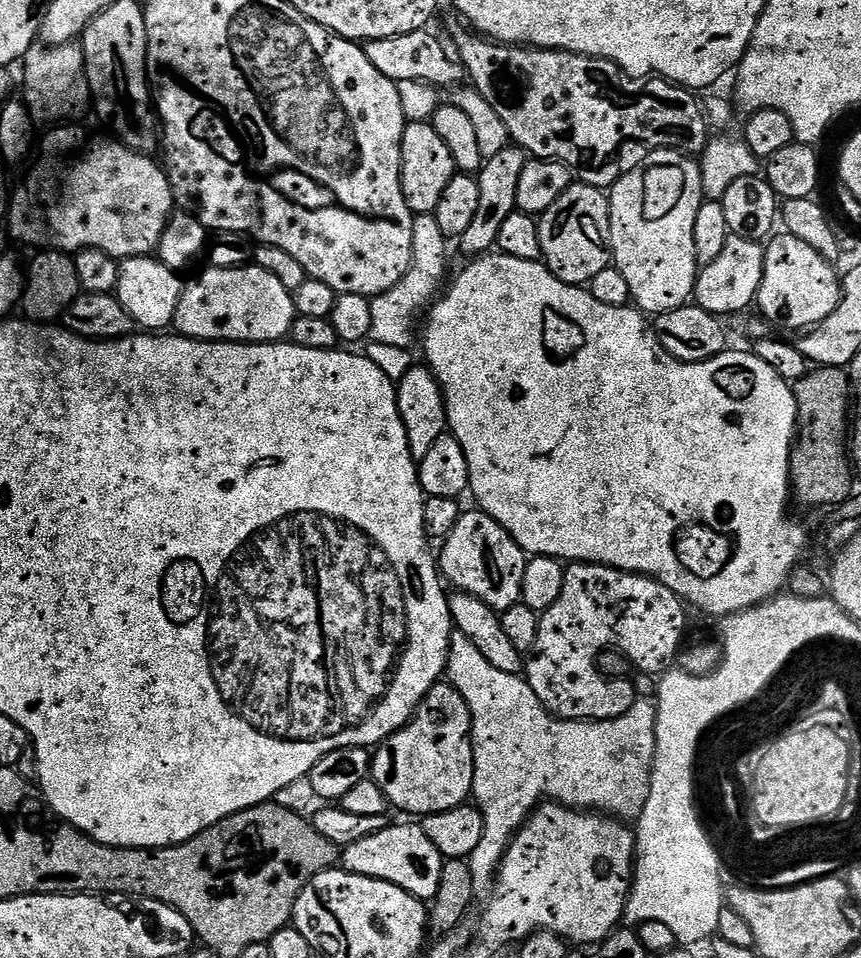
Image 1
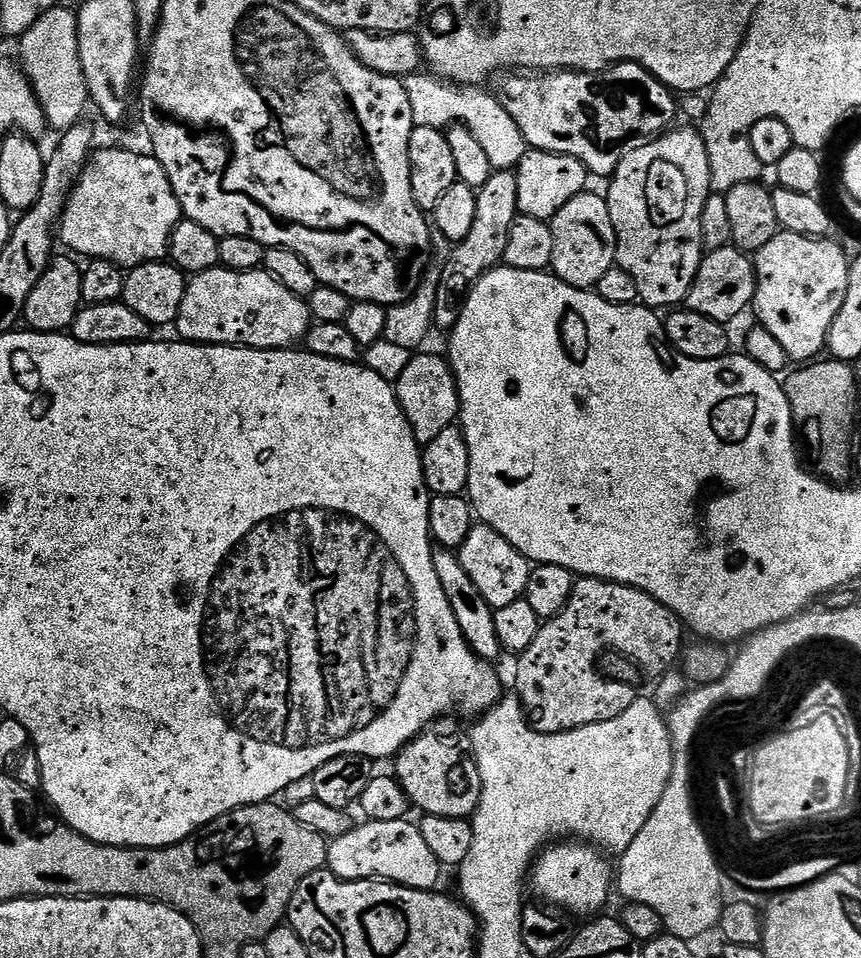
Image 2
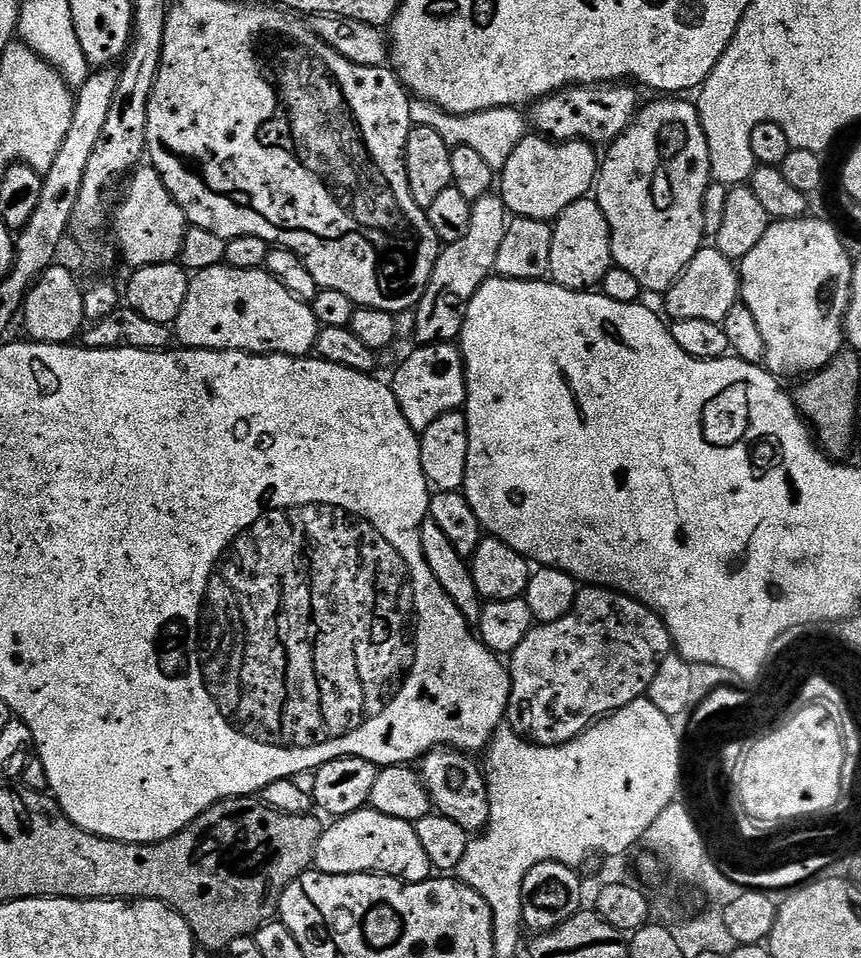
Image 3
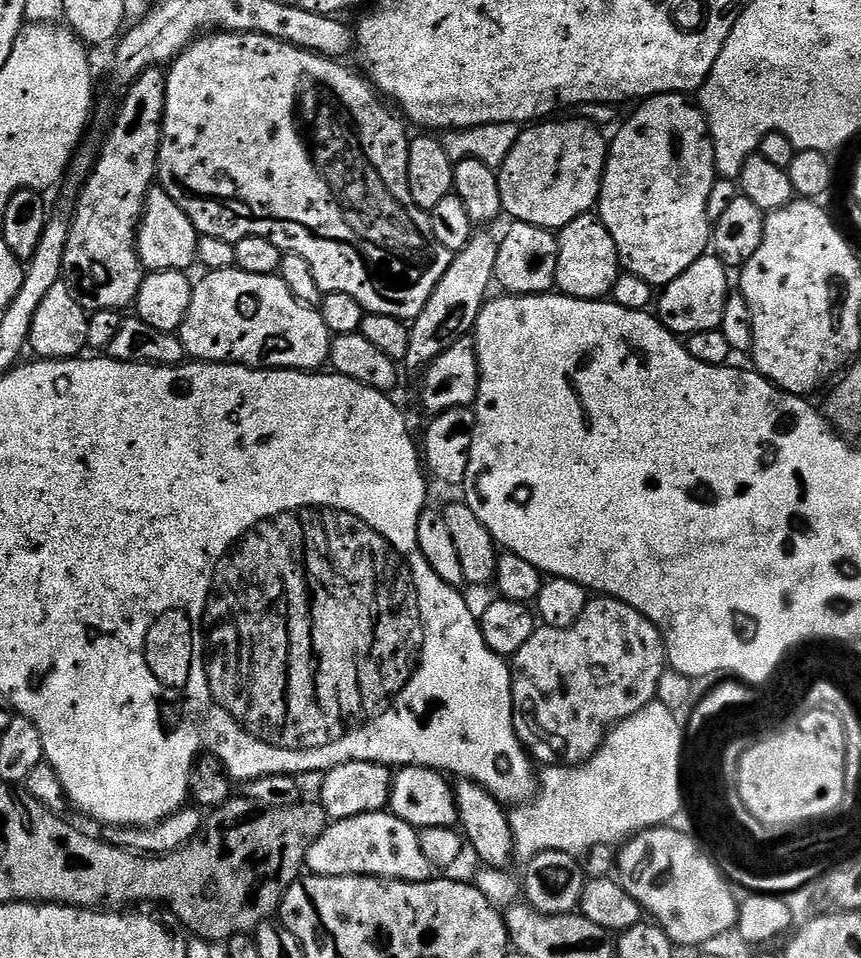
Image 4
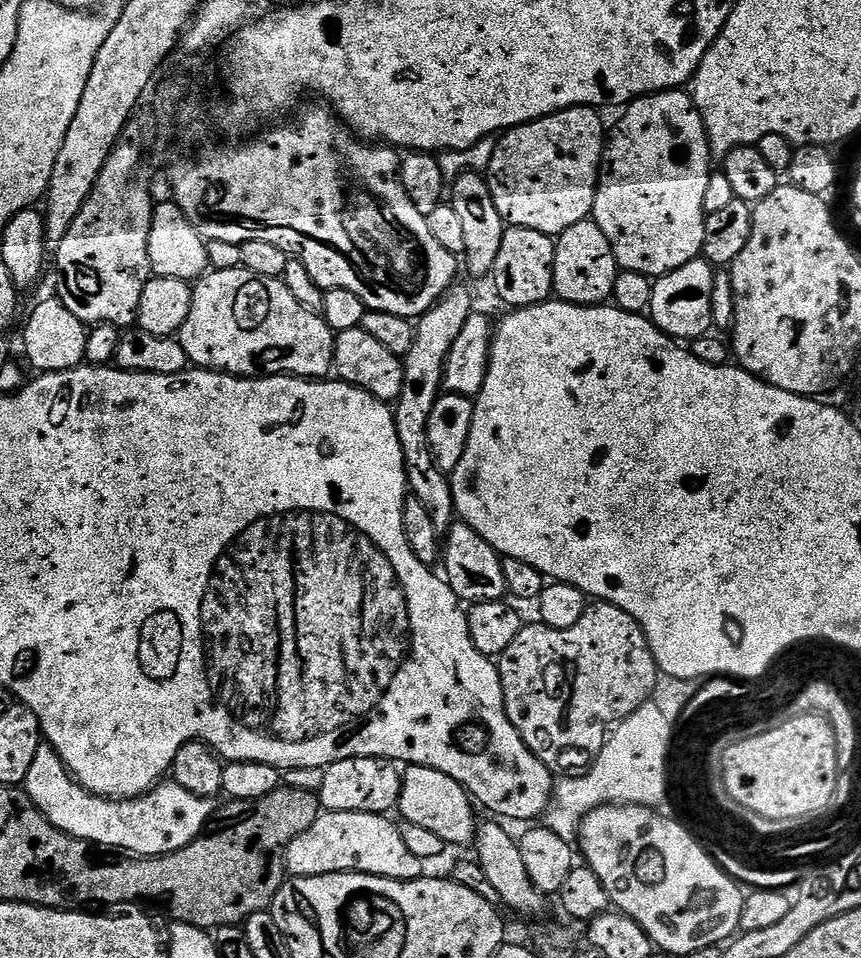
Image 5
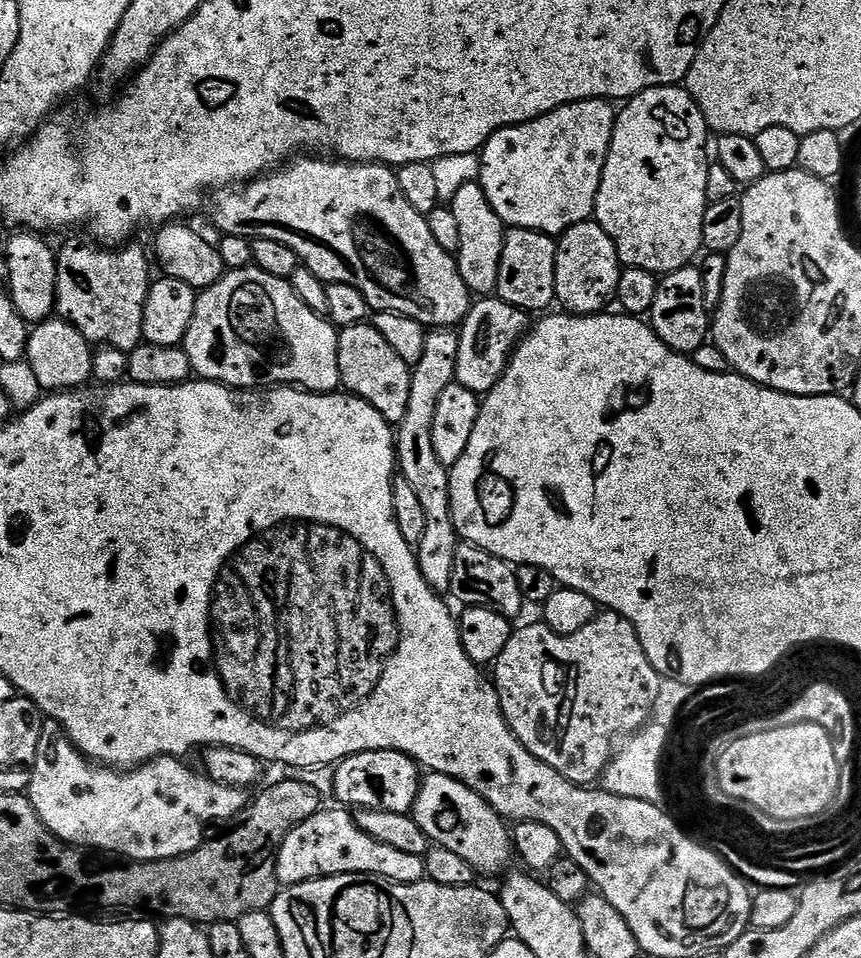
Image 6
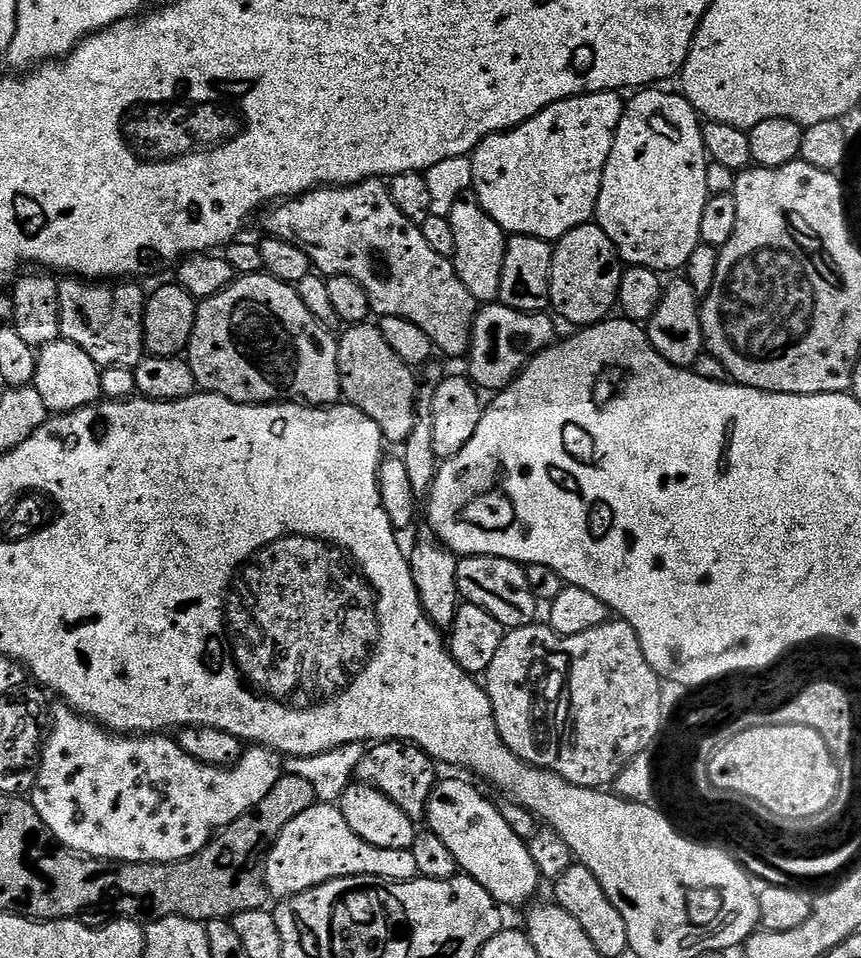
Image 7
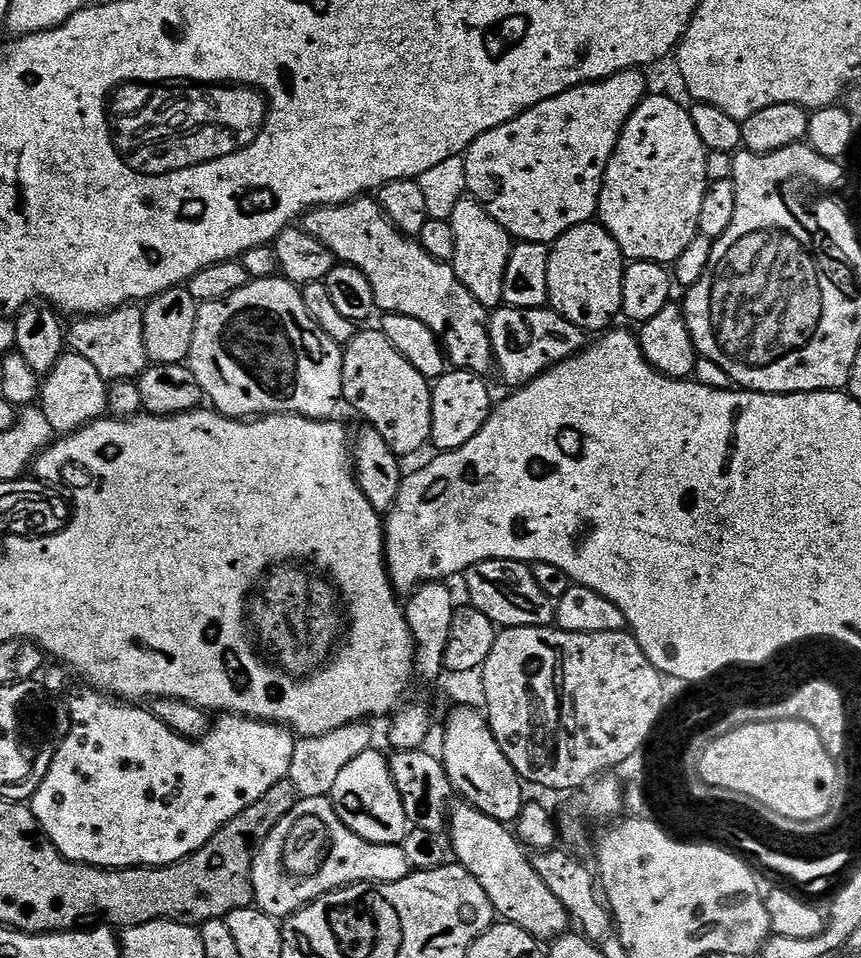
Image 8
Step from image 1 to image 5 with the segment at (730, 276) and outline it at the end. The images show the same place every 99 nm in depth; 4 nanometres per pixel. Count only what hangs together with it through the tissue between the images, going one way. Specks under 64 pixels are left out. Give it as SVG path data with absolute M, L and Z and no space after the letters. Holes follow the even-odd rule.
M703 258L686 262L665 276L655 277L652 286L650 319L661 332L677 342L691 342L700 336L709 335L712 327L710 298L714 295L714 278L717 269Z

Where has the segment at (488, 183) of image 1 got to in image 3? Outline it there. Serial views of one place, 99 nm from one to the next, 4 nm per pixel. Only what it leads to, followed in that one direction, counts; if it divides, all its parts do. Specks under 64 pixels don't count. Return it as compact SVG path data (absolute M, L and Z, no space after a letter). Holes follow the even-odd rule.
M489 194L472 201L470 230L462 242L447 245L436 260L434 274L426 286L424 296L414 309L416 328L414 340L417 345L450 344L460 339L464 315L474 294L495 273L498 250L510 223L508 207L498 194Z

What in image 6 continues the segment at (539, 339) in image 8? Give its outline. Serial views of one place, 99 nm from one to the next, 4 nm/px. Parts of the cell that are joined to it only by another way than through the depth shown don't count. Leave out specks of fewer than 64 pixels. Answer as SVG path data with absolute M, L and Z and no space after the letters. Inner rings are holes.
M480 298L473 303L468 317L459 325L458 366L456 383L477 394L487 394L499 382L516 345L530 327L529 313L510 306L499 298Z

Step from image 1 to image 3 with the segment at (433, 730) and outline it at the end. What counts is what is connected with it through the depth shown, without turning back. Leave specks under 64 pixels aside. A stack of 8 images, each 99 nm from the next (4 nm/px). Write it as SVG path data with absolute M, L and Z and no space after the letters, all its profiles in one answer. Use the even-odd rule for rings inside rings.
M441 748L423 757L418 771L428 795L432 797L433 809L439 815L450 818L450 822L458 822L458 826L462 826L462 830L469 834L479 834L488 826L490 798L481 765L472 760L475 759L471 755L450 748Z

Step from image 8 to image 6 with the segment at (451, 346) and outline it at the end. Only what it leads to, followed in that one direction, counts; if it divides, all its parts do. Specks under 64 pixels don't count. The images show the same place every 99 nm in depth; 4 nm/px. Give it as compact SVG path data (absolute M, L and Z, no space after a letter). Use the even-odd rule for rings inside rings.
M296 158L287 166L273 170L243 186L217 191L215 196L216 205L212 208L212 220L216 223L217 233L226 236L244 236L250 241L271 238L274 242L282 242L282 246L290 246L290 250L294 250L294 254L298 254L301 265L309 268L325 284L355 284L356 289L366 298L368 307L373 313L406 314L410 318L422 322L429 329L435 330L437 328L456 328L463 324L465 318L468 317L468 311L473 306L473 293L469 292L466 282L462 282L462 274L456 265L455 255L442 250L442 246L438 246L438 242L434 242L434 234L430 234L427 216L418 214L418 210L414 210L414 206L410 206L406 194L402 194L402 186L398 186L395 171L389 165L349 164L335 158Z

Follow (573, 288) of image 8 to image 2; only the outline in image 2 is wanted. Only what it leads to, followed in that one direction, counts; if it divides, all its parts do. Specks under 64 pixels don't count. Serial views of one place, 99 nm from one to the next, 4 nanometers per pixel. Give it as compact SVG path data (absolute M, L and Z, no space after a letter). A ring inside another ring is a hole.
M592 190L579 192L558 210L550 223L554 234L550 268L560 280L575 288L592 290L606 270L617 267L614 222L610 222L608 202L603 195L595 196Z

